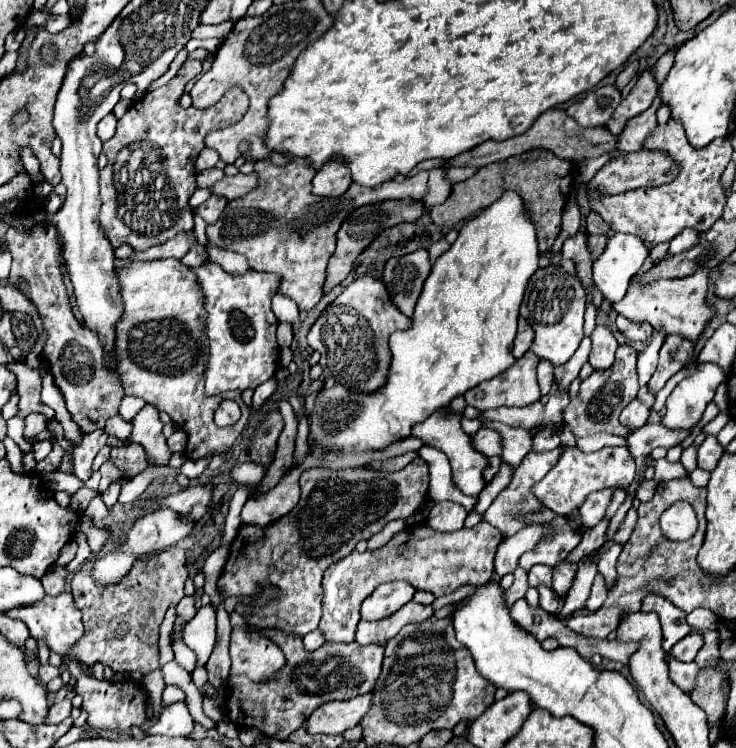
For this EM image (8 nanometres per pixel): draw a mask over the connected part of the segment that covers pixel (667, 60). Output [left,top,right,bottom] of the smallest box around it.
[653,48,675,85]

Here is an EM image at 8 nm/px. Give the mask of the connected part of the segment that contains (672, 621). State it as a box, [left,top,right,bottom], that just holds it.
[641,594,691,652]

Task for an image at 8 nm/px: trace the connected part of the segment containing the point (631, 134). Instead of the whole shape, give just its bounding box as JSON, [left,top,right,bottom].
[619,94,661,152]

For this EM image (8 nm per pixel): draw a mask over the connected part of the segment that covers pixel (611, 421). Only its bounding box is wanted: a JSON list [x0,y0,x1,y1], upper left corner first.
[563,346,639,436]

